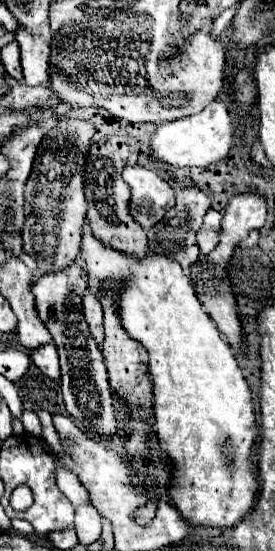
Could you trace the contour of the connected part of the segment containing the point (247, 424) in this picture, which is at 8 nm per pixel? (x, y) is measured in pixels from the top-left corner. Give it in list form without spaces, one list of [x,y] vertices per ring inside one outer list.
[[[84,225],[82,229],[82,249],[80,257],[88,267],[88,289],[94,289],[100,295],[102,281],[116,279],[122,281],[120,293],[120,317],[124,329],[140,341],[148,355],[148,373],[152,379],[154,393],[154,415],[156,415],[156,433],[160,437],[162,451],[174,461],[174,485],[170,497],[184,515],[194,525],[208,527],[232,527],[238,523],[252,507],[258,483],[252,473],[250,449],[258,437],[256,417],[250,387],[246,385],[242,371],[236,363],[236,357],[228,343],[224,343],[210,315],[202,309],[190,279],[184,275],[182,267],[170,257],[128,257],[110,247],[104,247]]]

